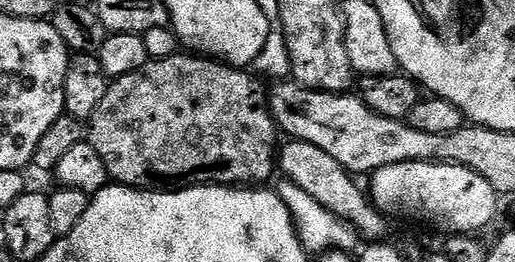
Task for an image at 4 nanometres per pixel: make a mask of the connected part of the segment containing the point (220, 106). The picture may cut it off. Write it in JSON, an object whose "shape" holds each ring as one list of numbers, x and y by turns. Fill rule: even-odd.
{"shape":[[110,34,98,55,112,81,106,98,87,121,86,140,98,150,117,185,148,190,159,185,159,180,177,180,180,186,260,186,277,171,278,129,268,110,265,89,260,89,261,81,251,71,200,54,149,60,144,37,134,34]]}

